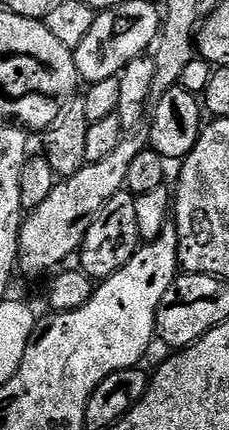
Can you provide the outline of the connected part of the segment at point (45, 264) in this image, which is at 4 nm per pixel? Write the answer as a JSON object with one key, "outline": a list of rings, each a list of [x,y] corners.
{"outline":[[[135,133],[124,137],[121,145],[117,145],[110,157],[84,165],[76,175],[60,178],[53,193],[49,193],[49,197],[45,197],[41,205],[30,208],[29,214],[24,218],[23,227],[19,231],[18,270],[27,275],[41,275],[45,271],[54,272],[63,265],[58,263],[65,262],[70,255],[72,258],[83,244],[89,225],[105,205],[105,201],[109,201],[109,197],[113,197],[118,191],[124,190],[129,165],[136,159],[137,153],[144,150],[144,136]]]}

